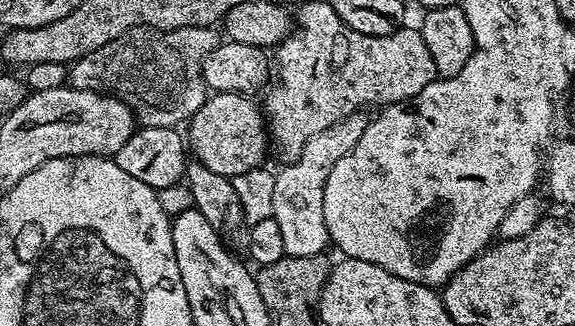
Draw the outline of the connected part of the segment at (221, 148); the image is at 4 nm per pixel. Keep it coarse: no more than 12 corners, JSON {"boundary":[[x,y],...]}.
{"boundary":[[241,92],[207,95],[188,148],[212,174],[263,167],[268,129]]}

